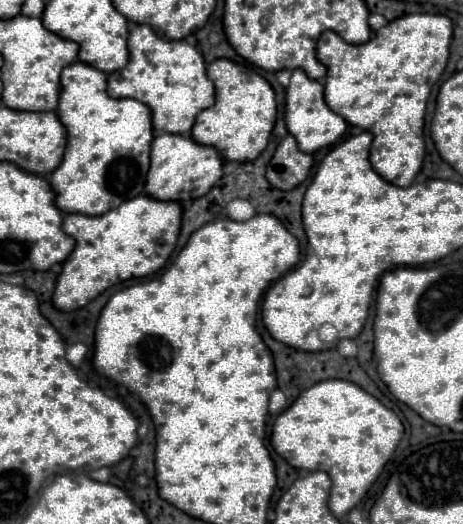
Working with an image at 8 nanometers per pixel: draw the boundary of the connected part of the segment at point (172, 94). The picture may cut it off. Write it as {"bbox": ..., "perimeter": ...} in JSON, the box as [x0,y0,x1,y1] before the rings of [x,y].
{"bbox":[107,25,215,135],"perimeter":[[[135,25],[127,37],[129,63],[109,75],[107,93],[115,99],[133,97],[151,109],[153,129],[185,135],[191,131],[199,111],[215,103],[215,89],[205,73],[201,53],[187,41],[167,41],[151,31],[149,25]]]}

